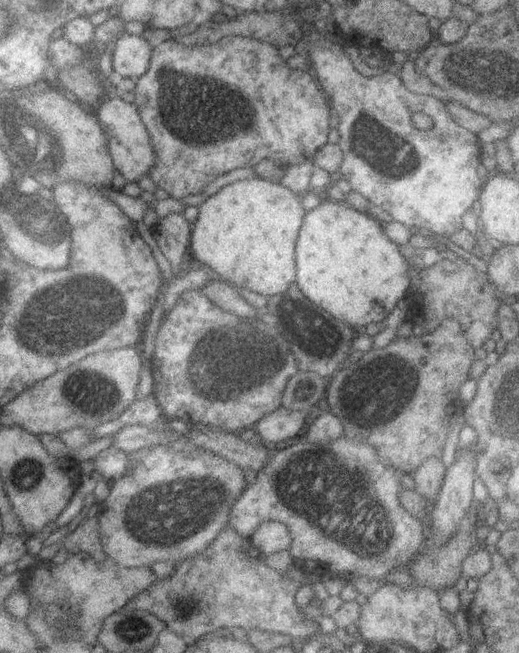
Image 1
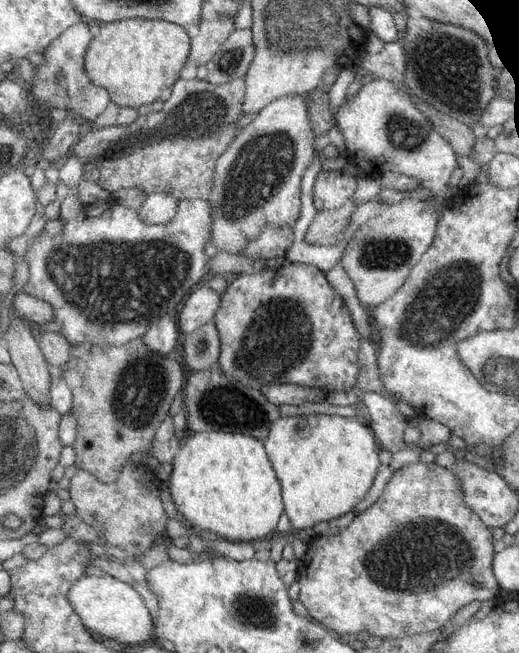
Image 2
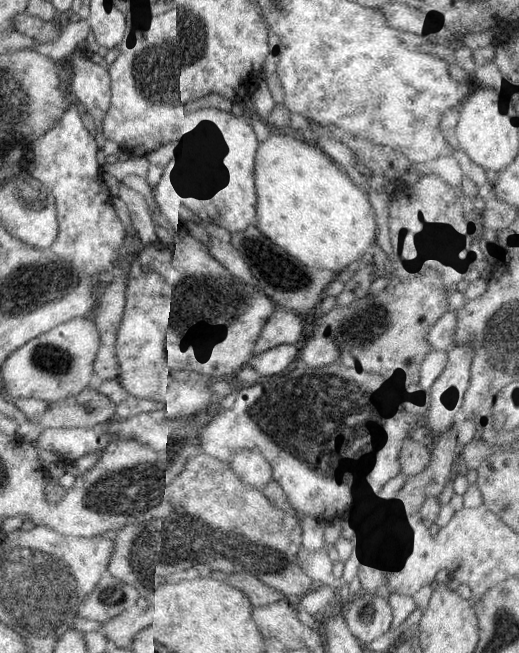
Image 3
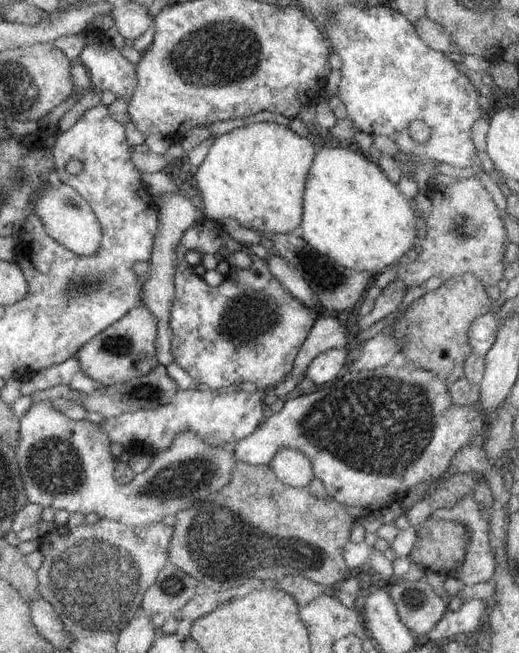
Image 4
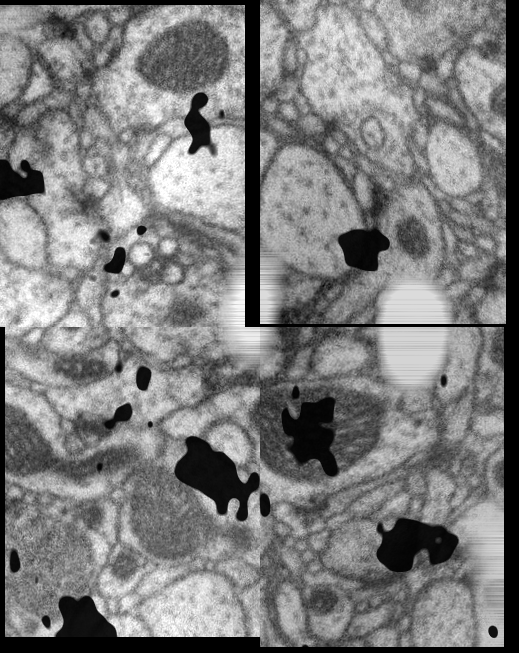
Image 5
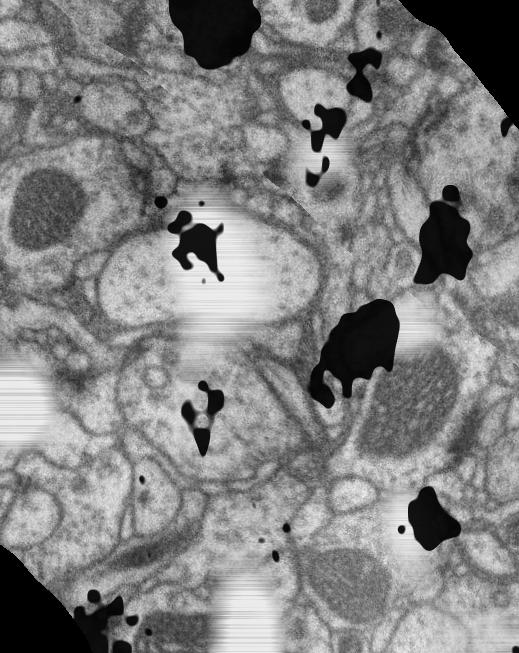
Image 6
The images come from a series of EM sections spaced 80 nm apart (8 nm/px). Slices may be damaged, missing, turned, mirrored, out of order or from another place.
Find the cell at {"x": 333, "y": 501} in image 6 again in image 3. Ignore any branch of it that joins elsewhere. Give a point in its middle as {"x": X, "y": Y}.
{"x": 255, "y": 471}

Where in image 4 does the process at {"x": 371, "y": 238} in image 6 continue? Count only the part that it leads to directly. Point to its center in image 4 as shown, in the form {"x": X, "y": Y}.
{"x": 434, "y": 331}

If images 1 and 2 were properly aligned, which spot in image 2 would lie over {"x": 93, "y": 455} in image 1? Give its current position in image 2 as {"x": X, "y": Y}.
{"x": 351, "y": 192}

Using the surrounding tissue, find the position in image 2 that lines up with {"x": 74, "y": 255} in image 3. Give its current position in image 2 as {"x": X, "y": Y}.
{"x": 424, "y": 345}

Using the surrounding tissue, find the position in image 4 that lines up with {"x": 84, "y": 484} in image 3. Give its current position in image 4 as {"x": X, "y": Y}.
{"x": 150, "y": 470}

